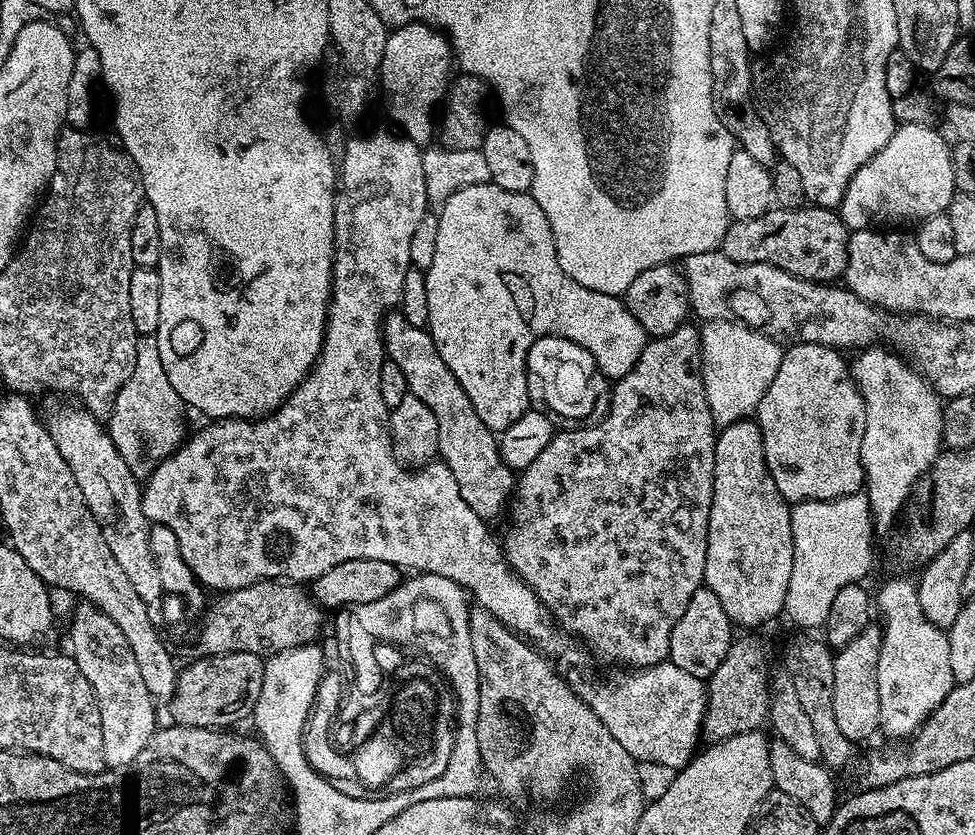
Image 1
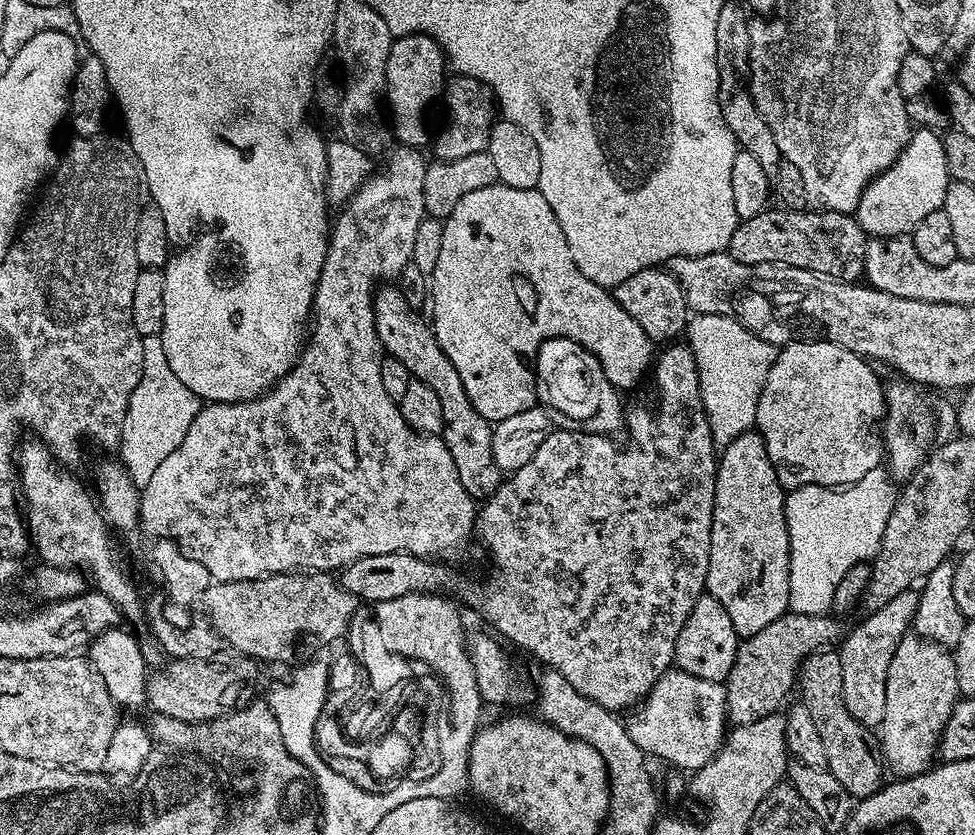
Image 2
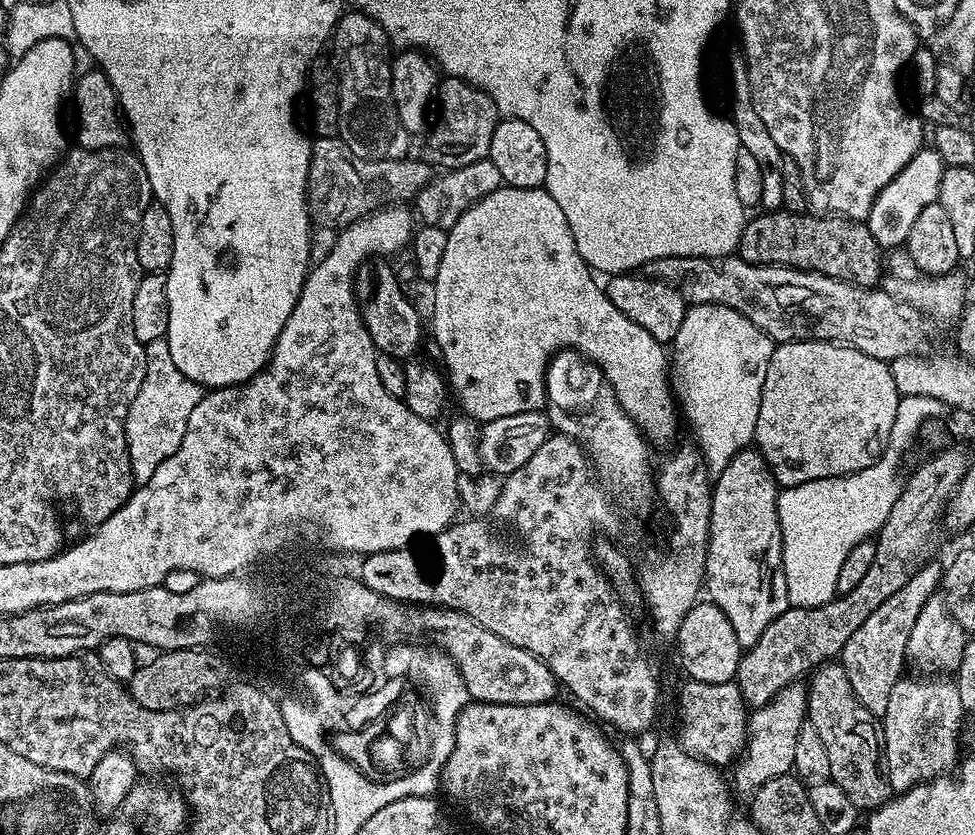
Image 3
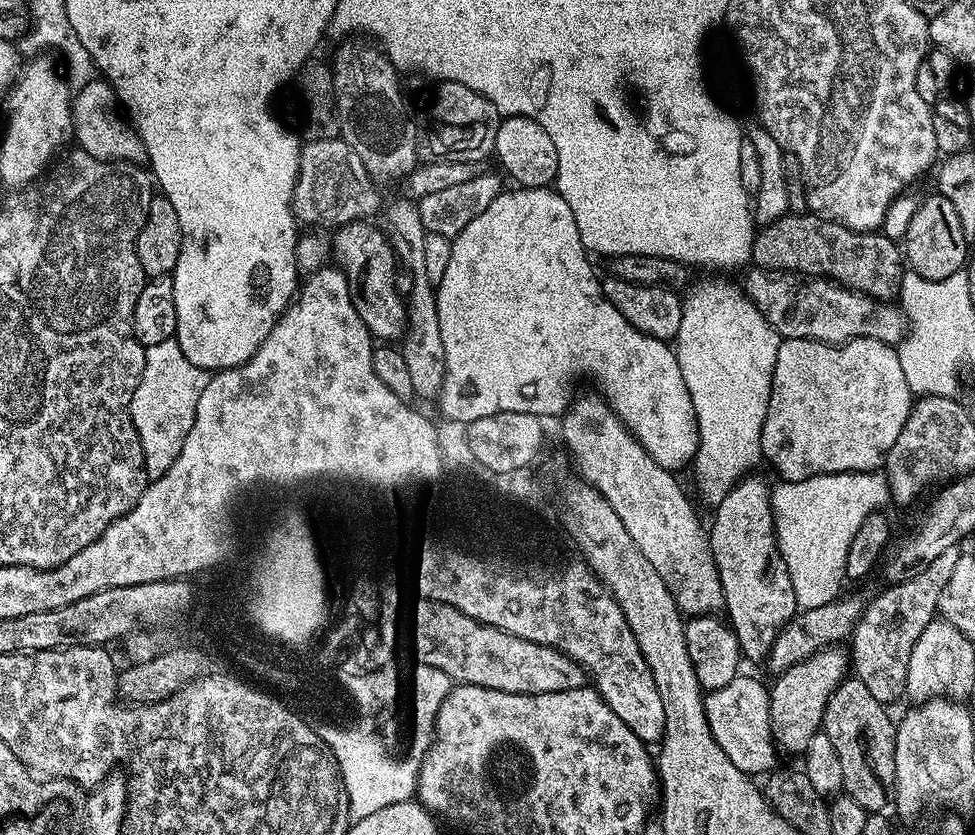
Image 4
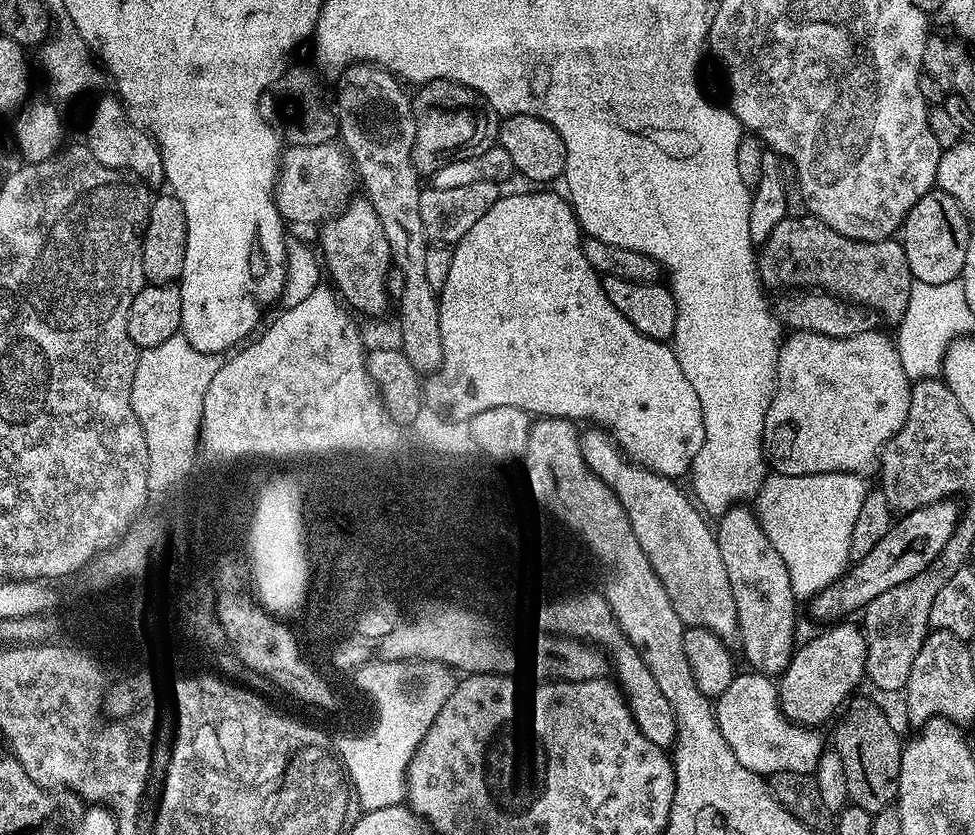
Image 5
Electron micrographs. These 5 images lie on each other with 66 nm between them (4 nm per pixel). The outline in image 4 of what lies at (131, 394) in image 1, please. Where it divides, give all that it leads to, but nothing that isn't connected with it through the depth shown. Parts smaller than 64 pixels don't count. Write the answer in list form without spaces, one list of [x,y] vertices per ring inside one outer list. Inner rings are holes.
[[[174,338],[145,347],[143,374],[131,396],[129,416],[139,435],[144,468],[149,479],[161,477],[181,452],[208,377],[209,373],[205,369],[194,366],[182,354]]]

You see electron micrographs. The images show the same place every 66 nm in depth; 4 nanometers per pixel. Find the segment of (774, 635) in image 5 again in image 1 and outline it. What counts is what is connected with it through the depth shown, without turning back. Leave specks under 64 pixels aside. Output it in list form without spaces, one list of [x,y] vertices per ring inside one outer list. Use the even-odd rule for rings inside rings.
[[[752,418],[725,424],[716,438],[714,498],[708,523],[704,584],[711,592],[718,594],[718,602],[722,602],[722,610],[726,610],[733,625],[756,628],[759,624],[770,623],[776,615],[779,617],[783,613],[786,590],[790,586],[790,570],[794,570],[792,510],[768,473],[762,430]]]

